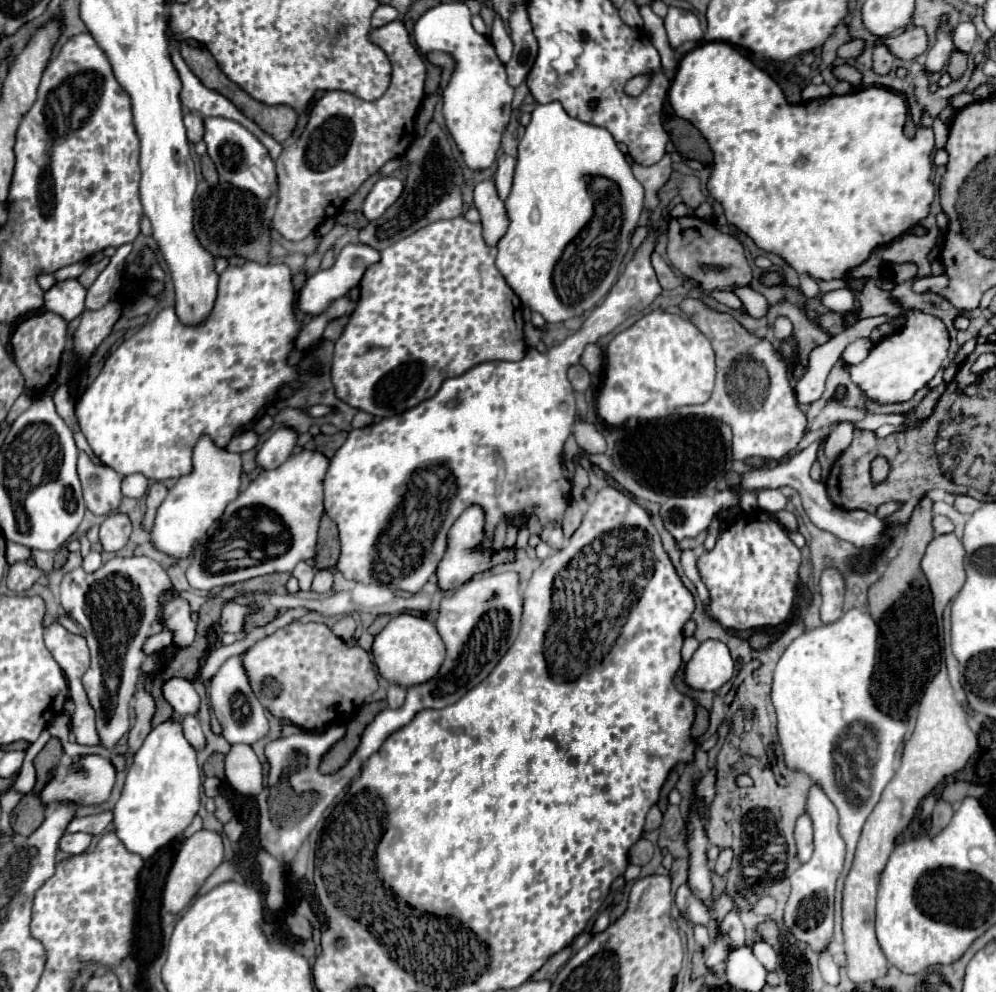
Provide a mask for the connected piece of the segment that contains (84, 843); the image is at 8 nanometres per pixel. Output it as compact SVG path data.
M71 833L71 835L63 835L59 841L59 849L69 853L69 855L79 855L85 853L91 845L91 835L89 833Z

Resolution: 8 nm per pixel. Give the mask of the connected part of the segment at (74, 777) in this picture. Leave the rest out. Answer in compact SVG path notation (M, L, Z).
M85 753L75 757L67 767L65 767L65 775L63 779L59 779L57 775L47 781L47 785L41 789L39 799L45 807L49 807L51 803L75 803L75 805L103 805L109 795L111 789L115 785L115 769L111 765L109 759L97 755L97 753Z

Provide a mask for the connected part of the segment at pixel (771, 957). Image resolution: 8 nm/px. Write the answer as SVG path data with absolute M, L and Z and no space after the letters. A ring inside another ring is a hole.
M765 941L755 943L755 945L753 945L753 953L755 953L757 961L759 961L767 971L775 971L777 953L775 953L775 949L773 949L769 943L765 943Z

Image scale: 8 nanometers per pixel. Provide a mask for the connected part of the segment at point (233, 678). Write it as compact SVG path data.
M229 657L221 669L217 671L217 675L211 679L211 687L209 687L209 699L211 699L211 707L213 713L217 715L221 727L223 727L223 737L229 743L245 743L245 745L253 745L255 741L263 739L269 733L269 721L265 715L263 705L257 701L255 693L249 687L245 669L241 665L241 657Z

